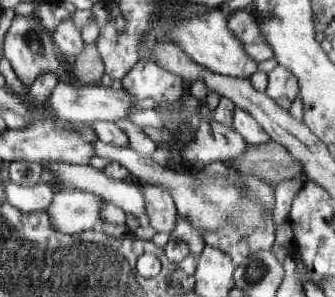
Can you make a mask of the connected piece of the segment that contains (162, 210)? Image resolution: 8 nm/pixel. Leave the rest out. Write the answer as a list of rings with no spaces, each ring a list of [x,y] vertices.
[[[151,183],[141,184],[141,193],[146,201],[147,219],[144,222],[159,233],[172,233],[176,228],[176,220],[179,219],[172,195]]]

